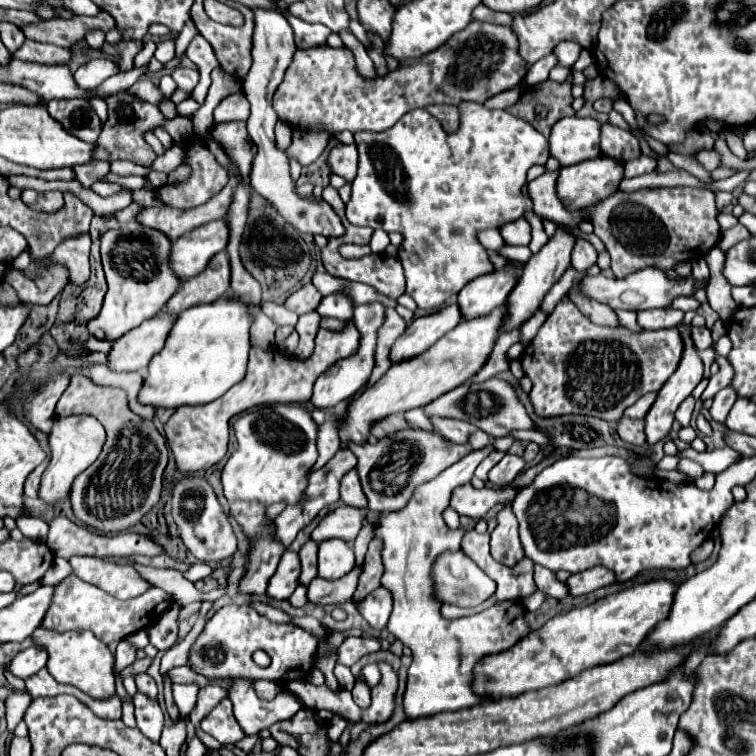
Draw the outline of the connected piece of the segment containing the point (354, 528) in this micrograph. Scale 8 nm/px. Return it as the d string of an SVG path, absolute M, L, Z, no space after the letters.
M338 506L334 512L326 514L320 520L320 524L314 528L310 540L320 544L324 540L338 538L338 540L352 544L356 540L356 534L362 528L364 514L368 514L368 510L352 508L352 506Z

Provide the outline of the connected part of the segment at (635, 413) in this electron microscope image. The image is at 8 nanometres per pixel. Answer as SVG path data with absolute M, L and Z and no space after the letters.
M646 394L644 398L640 398L638 402L634 402L632 406L628 406L628 410L624 412L628 418L644 418L646 414L648 414L648 410L650 410L650 406L654 404L654 400L656 400L656 394Z

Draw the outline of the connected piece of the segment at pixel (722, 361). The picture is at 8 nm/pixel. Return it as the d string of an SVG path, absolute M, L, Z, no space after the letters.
M715 353L715 361L719 365L719 372L709 378L709 383L701 395L701 400L713 399L717 392L728 386L734 375L734 371L728 360Z

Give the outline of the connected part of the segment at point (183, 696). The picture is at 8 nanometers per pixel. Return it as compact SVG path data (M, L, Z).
M184 684L184 686L172 686L172 690L174 690L174 702L176 702L179 710L179 721L192 712L200 686L198 684Z

